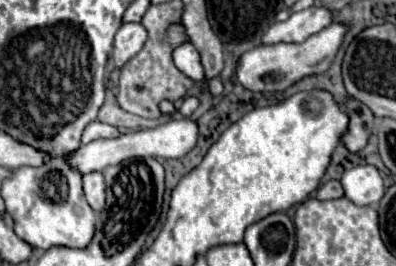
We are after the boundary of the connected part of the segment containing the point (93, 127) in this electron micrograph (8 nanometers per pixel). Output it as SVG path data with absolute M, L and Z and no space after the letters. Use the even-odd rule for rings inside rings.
M92 121L92 123L88 123L88 127L82 133L82 143L90 143L90 141L96 141L96 139L108 139L108 137L116 137L116 135L120 135L116 131L116 127L108 125L108 123Z

